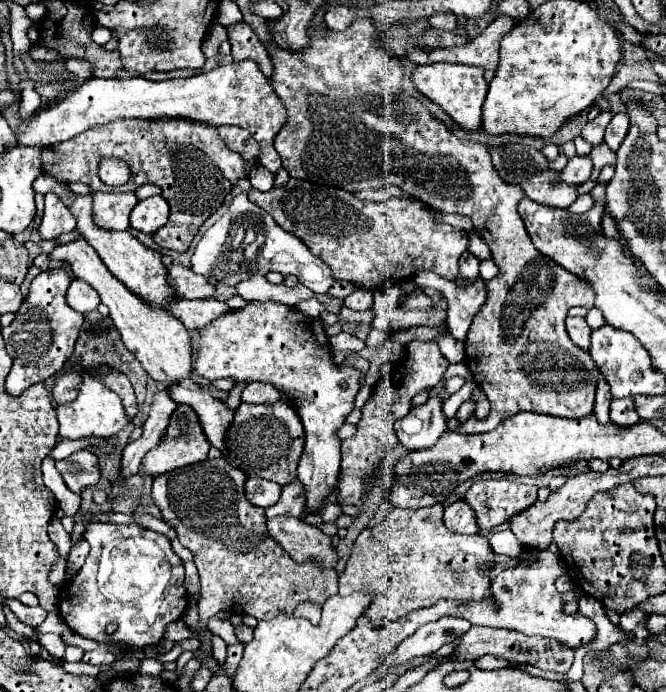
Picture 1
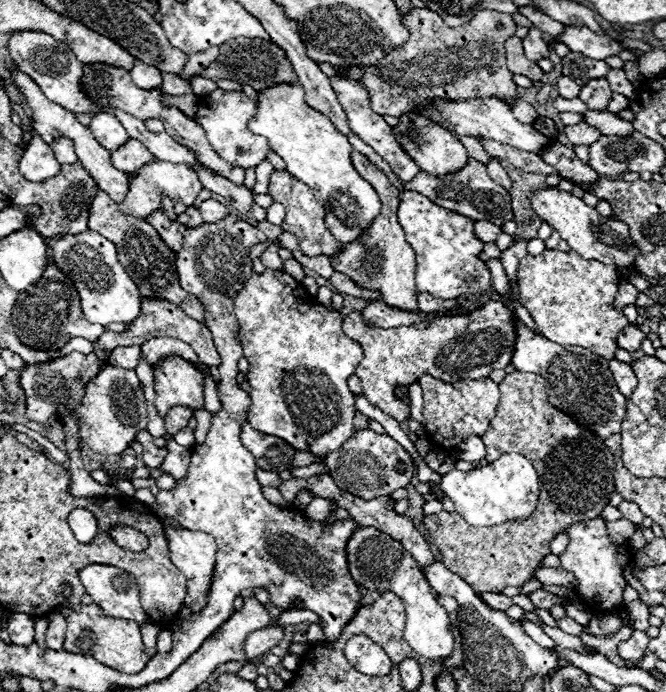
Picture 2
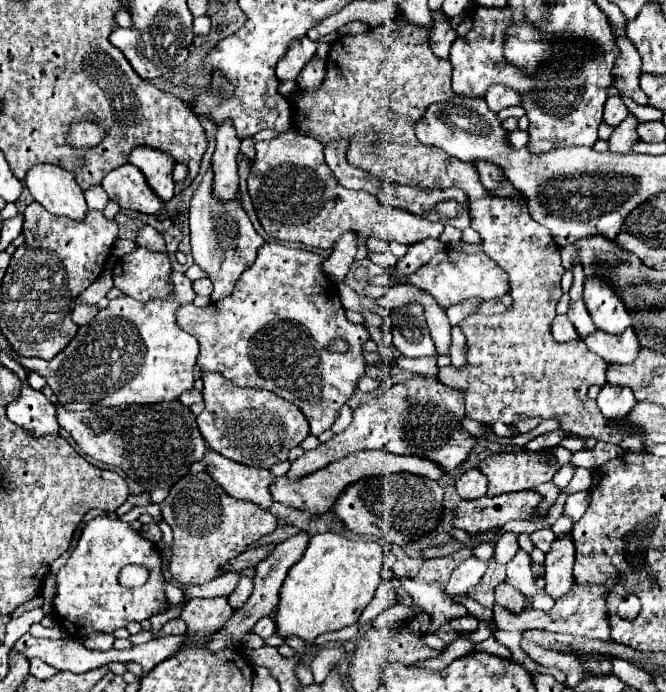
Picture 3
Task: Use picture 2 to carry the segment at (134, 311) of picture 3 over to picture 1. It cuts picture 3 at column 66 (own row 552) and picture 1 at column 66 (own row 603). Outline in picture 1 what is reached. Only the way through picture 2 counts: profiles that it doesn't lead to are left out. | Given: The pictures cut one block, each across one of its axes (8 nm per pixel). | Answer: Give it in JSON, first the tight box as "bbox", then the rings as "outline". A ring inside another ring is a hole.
{"bbox":[56,370,128,440],"outline":[[[84,370],[82,380],[84,382],[78,390],[78,398],[68,404],[60,404],[56,408],[58,422],[60,422],[60,436],[76,440],[76,438],[84,438],[84,436],[108,438],[108,436],[118,434],[128,424],[128,414],[122,406],[122,398],[116,392],[112,392],[110,388],[106,388],[102,378],[96,376],[96,372]]]}

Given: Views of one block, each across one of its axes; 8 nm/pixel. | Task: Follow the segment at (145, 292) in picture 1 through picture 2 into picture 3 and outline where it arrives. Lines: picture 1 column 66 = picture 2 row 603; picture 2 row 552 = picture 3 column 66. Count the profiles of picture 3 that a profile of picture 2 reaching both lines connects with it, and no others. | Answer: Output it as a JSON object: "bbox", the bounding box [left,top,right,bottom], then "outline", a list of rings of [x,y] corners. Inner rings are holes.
{"bbox":[26,164,88,220],"outline":[[[38,164],[28,170],[26,186],[36,202],[48,212],[84,220],[88,206],[82,188],[76,184],[74,174],[52,164]]]}

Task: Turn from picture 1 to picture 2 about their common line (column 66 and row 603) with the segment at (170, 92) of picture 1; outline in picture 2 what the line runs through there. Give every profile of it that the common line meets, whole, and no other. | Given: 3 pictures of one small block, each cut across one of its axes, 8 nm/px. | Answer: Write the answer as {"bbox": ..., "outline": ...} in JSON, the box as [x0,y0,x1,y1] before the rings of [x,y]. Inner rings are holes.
{"bbox":[80,564,148,626],"outline":[[[88,564],[80,570],[80,582],[106,616],[134,620],[138,626],[148,622],[148,616],[140,608],[138,586],[130,572],[106,564]]]}

